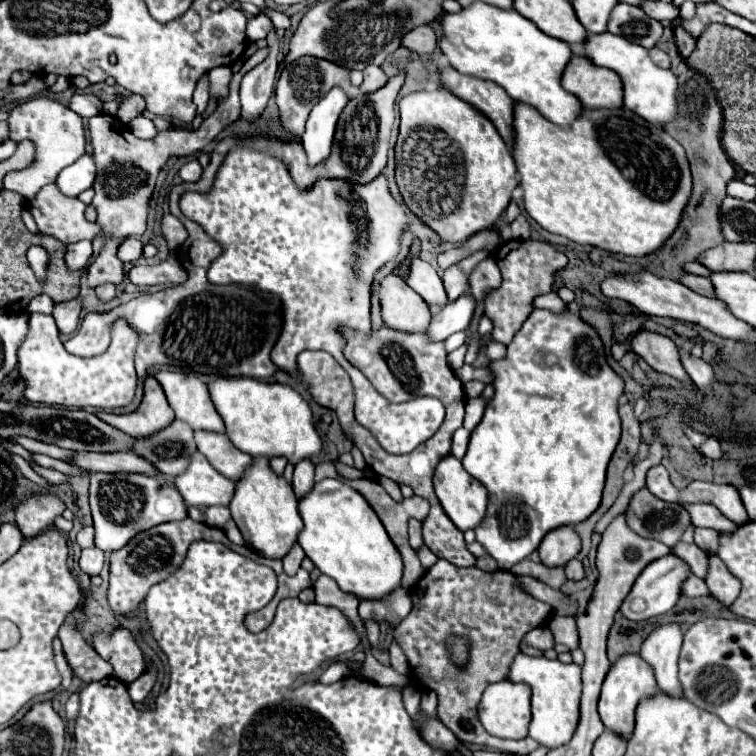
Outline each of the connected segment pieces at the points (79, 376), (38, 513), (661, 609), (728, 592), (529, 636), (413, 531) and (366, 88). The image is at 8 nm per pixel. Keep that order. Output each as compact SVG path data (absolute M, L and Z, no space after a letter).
M31 314L29 334L19 348L19 362L17 362L21 378L25 380L23 398L29 402L51 404L51 406L57 404L71 408L113 410L113 408L129 406L135 398L135 388L137 388L133 358L141 336L123 318L111 324L111 332L113 332L111 343L105 354L95 358L69 356L69 352L65 352L59 340L59 330L55 326L53 316Z
M51 494L41 498L27 498L17 506L15 522L25 538L33 538L43 530L51 528L53 520L61 516L63 510L65 510L65 504Z
M665 554L657 560L653 560L651 564L645 566L645 570L637 576L627 600L621 606L621 612L625 618L629 620L649 620L653 616L665 614L669 612L677 600L681 598L681 590L683 590L683 582L691 576L691 566L679 558L677 554Z
M709 556L709 576L705 578L705 582L711 596L715 596L725 606L733 604L741 592L741 582L729 572L719 556Z
M535 628L523 636L523 644L535 646L539 650L549 650L549 648L553 648L555 640L553 640L553 634L549 628Z
M411 518L409 520L409 544L413 550L419 550L423 546L423 538L421 538L421 522Z
M375 64L367 66L367 68L363 70L363 74L365 74L365 80L363 80L363 84L361 84L361 92L373 92L373 90L385 86L385 82L387 82L385 70L383 70L381 66L375 66Z

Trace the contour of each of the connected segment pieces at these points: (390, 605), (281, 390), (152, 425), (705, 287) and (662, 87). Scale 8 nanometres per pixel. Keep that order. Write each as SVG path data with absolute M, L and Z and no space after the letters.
M407 590L401 592L393 592L393 596L389 600L377 600L377 602L361 602L359 604L359 616L361 620L375 620L379 622L387 622L391 626L397 626L413 608L411 604L411 596Z
M241 376L217 378L209 382L209 392L227 426L225 434L241 452L253 458L283 456L289 464L297 464L321 454L323 442L315 430L311 408L291 386Z
M153 376L145 378L145 396L143 396L143 402L137 408L137 412L125 414L125 416L99 412L97 416L101 416L107 424L115 426L117 430L121 430L133 438L153 436L155 432L159 432L161 428L167 428L175 420L173 410L165 398L165 392Z
M685 274L685 276L681 278L681 284L685 284L687 288L691 288L693 292L697 292L697 294L703 294L703 296L713 296L713 294L715 294L711 280L709 280L709 278L703 278L703 276Z
M603 32L597 36L589 36L585 42L585 56L597 64L607 66L611 70L617 70L621 74L621 80L625 84L623 102L625 108L631 112L637 112L643 120L649 120L651 124L665 126L669 122L677 120L677 76L671 70L663 70L653 64L649 58L649 52L643 46L637 46L621 36L613 36L611 32Z

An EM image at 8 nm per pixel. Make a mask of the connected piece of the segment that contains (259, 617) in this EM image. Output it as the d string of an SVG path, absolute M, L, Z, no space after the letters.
M183 518L183 520L177 520L177 522L165 522L165 524L159 524L159 526L153 526L141 534L137 534L133 540L129 540L129 544L125 544L125 548L117 550L111 554L111 572L109 572L109 590L107 590L107 600L109 600L109 606L115 614L127 614L131 612L133 608L137 608L151 586L155 586L157 582L163 582L167 580L169 576L173 576L173 572L179 570L181 562L185 560L185 554L187 554L187 548L191 542L197 542L197 540L211 540L211 542L223 542L227 548L231 548L233 552L245 556L245 558L251 558L259 564L265 564L269 568L275 570L277 574L277 580L279 580L279 588L277 588L277 594L273 596L273 600L257 610L257 612L251 612L245 616L245 626L247 630L251 632L261 632L263 628L267 628L273 620L273 614L275 614L275 608L277 604L283 600L283 598L291 598L291 596L297 596L303 588L311 586L309 582L309 572L305 570L299 570L295 576L285 576L283 572L283 564L281 560L269 560L269 558L263 558L259 556L257 552L251 552L251 548L247 546L237 546L233 542L227 540L225 532L219 530L219 528L211 528L207 524L201 524L201 522L193 522L191 518Z

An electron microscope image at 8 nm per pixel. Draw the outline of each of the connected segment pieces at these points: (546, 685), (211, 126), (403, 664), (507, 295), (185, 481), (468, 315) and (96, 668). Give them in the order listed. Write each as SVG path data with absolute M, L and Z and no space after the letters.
M521 652L515 656L507 678L513 682L525 682L531 686L532 718L529 724L529 736L547 748L565 746L575 734L577 724L579 724L581 666L575 662L563 664L559 660L549 660L545 656L533 658Z
M267 48L257 50L239 72L233 74L229 84L229 94L217 102L217 108L213 114L209 114L203 124L197 130L191 130L187 126L169 126L167 130L159 132L153 140L139 140L135 138L129 128L119 122L115 116L99 114L89 120L89 132L91 132L91 144L93 144L93 156L97 160L97 178L93 184L95 196L93 206L97 210L97 224L101 226L101 234L93 238L93 254L89 258L89 264L95 262L101 248L109 238L123 240L127 236L141 236L147 228L147 204L155 188L155 180L159 170L165 166L169 156L189 156L197 150L203 150L221 130L223 126L231 124L241 116L241 104L239 104L239 84L241 78L253 70L257 64L261 64L267 56Z
M395 640L389 646L390 664L394 670L400 674L407 675L410 671L410 666L403 650L399 648L399 644Z
M509 240L503 242L495 252L495 262L501 270L501 288L495 288L485 296L485 316L493 322L493 340L509 344L513 332L521 328L525 318L531 314L531 302L539 294L551 292L553 274L567 264L567 256L557 252L551 244L539 240Z
M199 452L193 456L189 470L175 478L175 486L183 500L195 508L229 506L235 492L235 484L221 476Z
M463 294L457 300L443 306L441 312L437 312L433 316L433 320L427 328L429 338L431 340L445 340L459 330L467 330L473 320L475 306L477 306L477 300L473 294Z
M61 626L59 638L63 642L65 660L73 674L77 674L77 678L81 678L83 682L93 682L113 676L113 666L105 658L101 658L93 646L85 642L77 628Z

